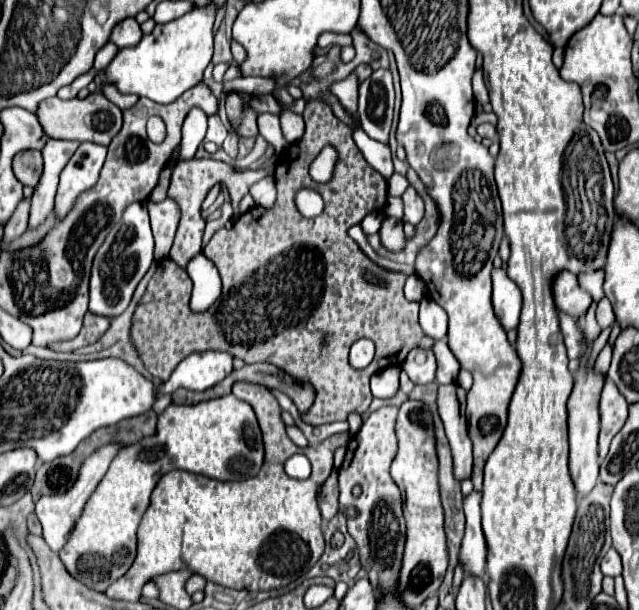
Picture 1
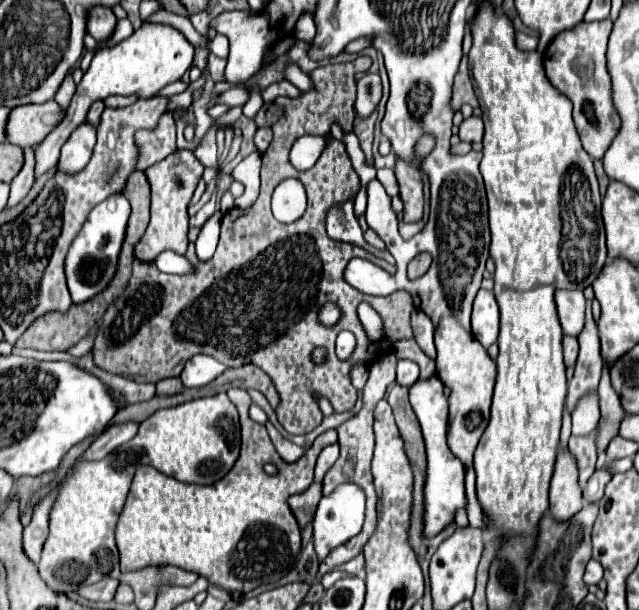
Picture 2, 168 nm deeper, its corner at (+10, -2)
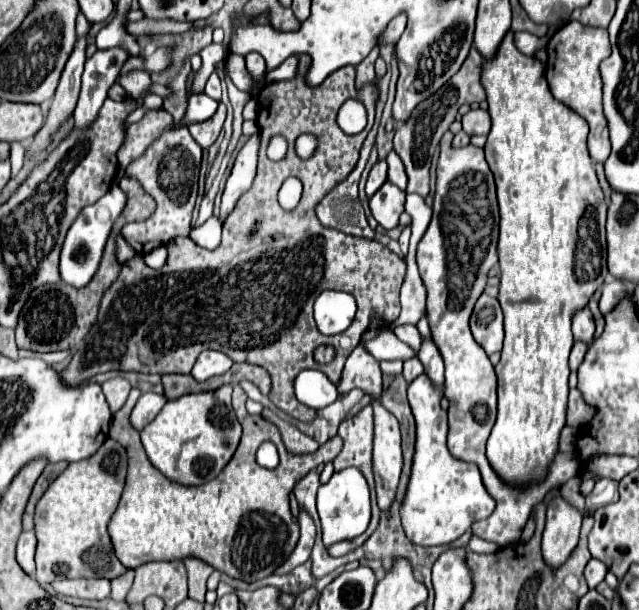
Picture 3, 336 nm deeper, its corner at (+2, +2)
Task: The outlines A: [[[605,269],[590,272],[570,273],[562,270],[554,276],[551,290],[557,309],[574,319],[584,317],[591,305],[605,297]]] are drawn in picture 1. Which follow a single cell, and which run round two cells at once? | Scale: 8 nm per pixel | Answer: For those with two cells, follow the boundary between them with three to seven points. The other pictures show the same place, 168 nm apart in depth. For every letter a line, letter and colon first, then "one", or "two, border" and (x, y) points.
A: two, border (577, 275), (577, 283), (594, 303)

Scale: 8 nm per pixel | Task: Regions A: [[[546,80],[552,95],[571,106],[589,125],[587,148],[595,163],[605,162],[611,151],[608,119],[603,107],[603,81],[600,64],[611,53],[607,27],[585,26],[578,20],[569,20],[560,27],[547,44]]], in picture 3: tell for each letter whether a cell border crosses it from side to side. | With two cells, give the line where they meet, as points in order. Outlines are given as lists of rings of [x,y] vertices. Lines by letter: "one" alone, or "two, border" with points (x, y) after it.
A: one

